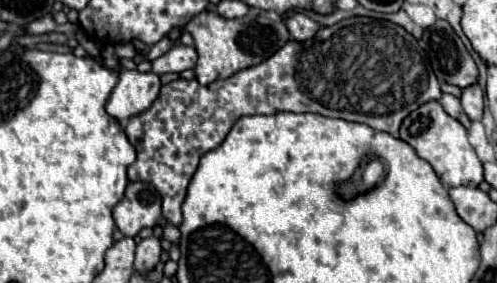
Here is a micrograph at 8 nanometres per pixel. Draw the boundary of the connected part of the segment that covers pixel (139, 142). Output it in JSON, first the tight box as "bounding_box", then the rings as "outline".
{"bounding_box":[125,16,441,226],"outline":[[[365,16],[345,18],[333,26],[323,26],[315,38],[307,42],[289,40],[265,62],[251,66],[247,70],[235,72],[231,78],[215,80],[213,84],[201,86],[197,80],[175,80],[161,88],[161,94],[149,110],[139,116],[133,116],[125,128],[129,142],[137,150],[135,170],[141,182],[151,182],[163,198],[163,218],[167,224],[179,226],[181,206],[187,196],[187,186],[199,166],[199,158],[215,150],[231,130],[231,126],[241,116],[253,114],[277,114],[277,112],[315,112],[329,118],[341,118],[349,122],[367,124],[373,130],[389,132],[397,136],[401,120],[421,104],[429,100],[439,100],[441,88],[431,66],[421,54],[419,42],[401,26],[389,20],[375,20]]]}

